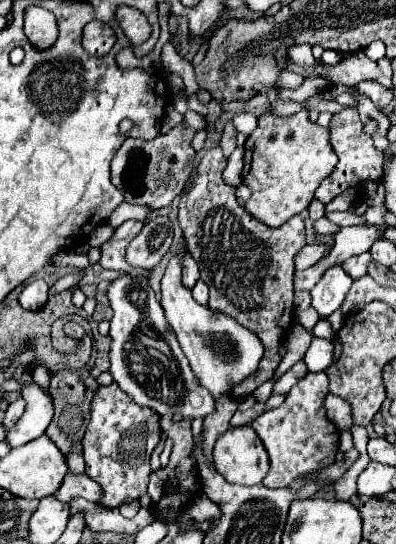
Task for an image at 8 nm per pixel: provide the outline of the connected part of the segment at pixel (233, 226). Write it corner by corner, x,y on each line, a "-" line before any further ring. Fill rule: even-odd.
220,148
206,152
200,160
198,172
192,178
190,190
180,200
178,220
184,230
186,248
200,266
200,278
212,282
210,302
212,310
230,314
242,326
254,330
266,346
260,368
234,388
234,398
252,394
262,382
270,380
280,364
278,344
292,324
292,292
294,292
294,256
306,246
304,222
300,216
290,218
280,228
268,228
252,218
236,200
236,188
222,180
226,158

